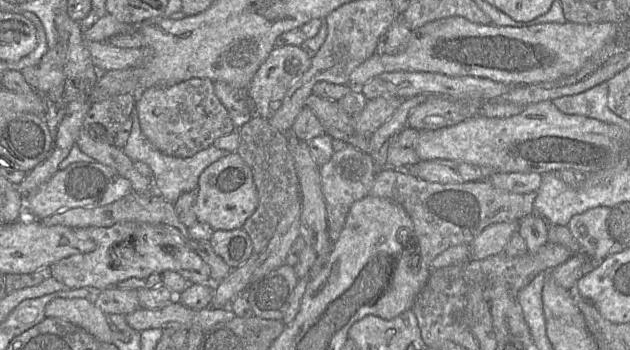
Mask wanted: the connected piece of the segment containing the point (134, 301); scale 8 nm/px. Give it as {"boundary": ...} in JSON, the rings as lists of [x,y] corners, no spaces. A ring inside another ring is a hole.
{"boundary":[[[117,287],[103,289],[94,304],[105,314],[128,315],[140,308],[137,289]]]}

